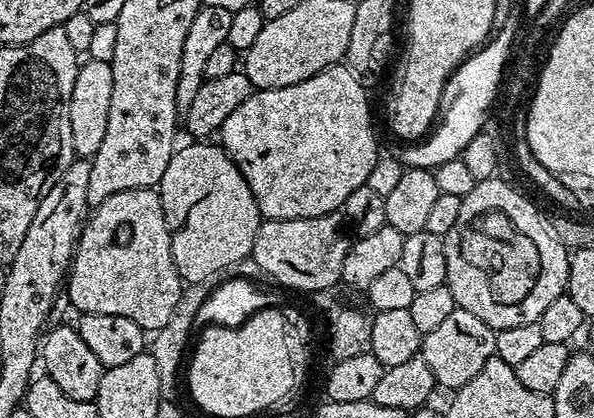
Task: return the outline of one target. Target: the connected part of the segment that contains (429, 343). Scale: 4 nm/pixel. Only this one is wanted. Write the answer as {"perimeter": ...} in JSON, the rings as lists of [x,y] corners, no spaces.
{"perimeter":[[[456,306],[454,313],[449,313],[433,331],[423,335],[420,341],[419,358],[430,365],[437,384],[441,388],[455,389],[471,381],[486,361],[490,361],[496,353],[496,331],[486,321],[474,317],[474,313],[466,313],[466,309]]]}

